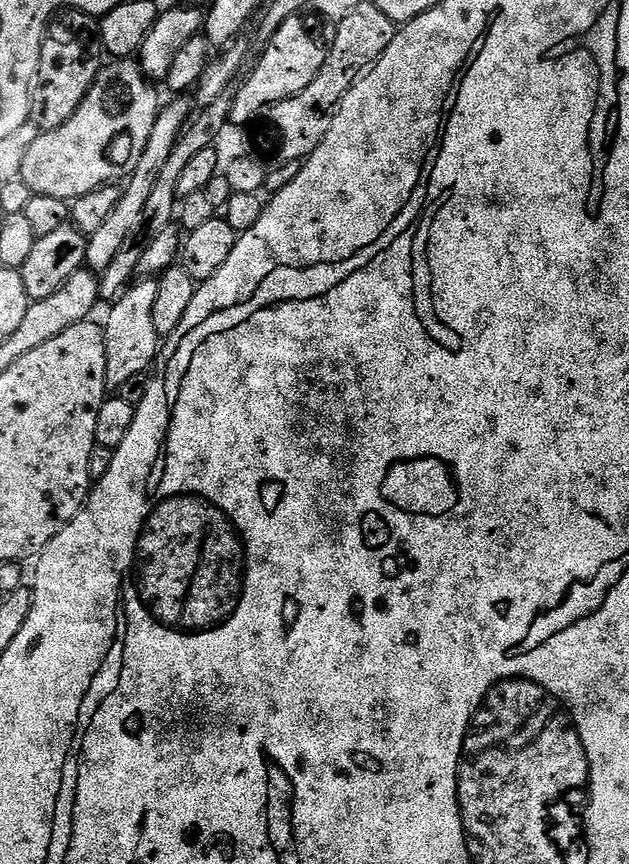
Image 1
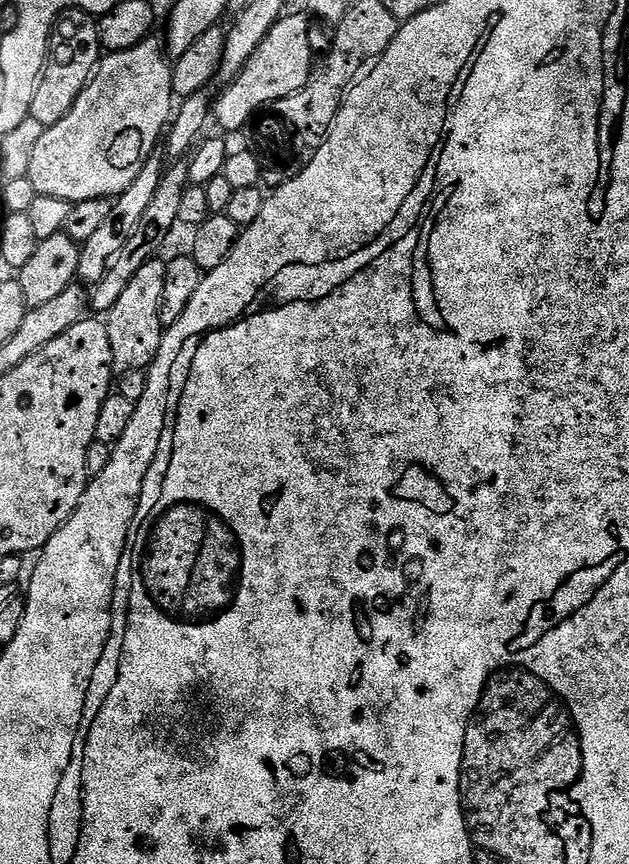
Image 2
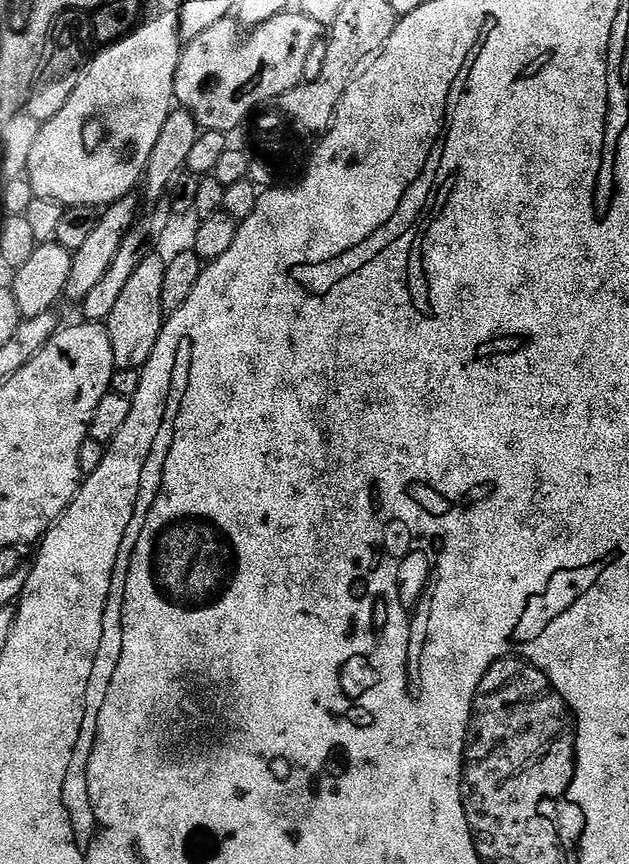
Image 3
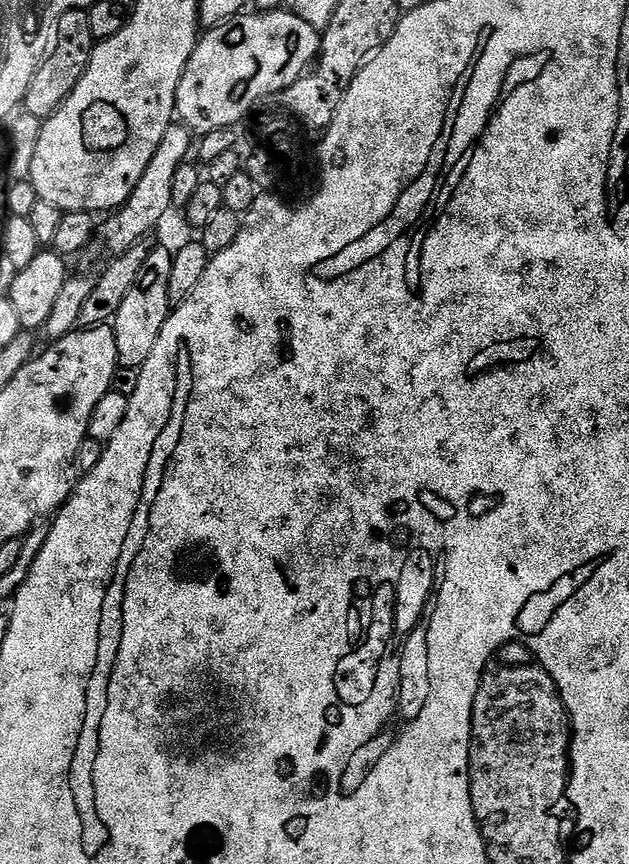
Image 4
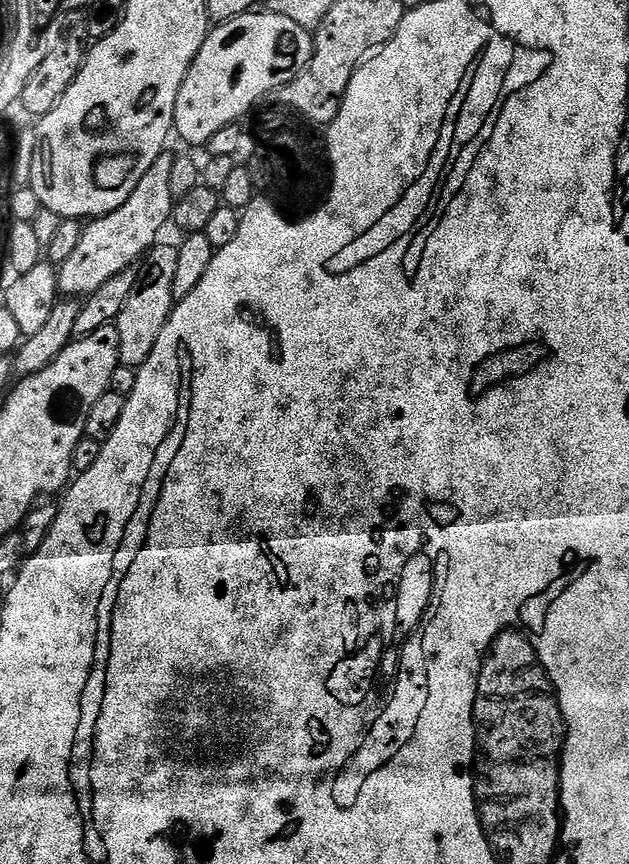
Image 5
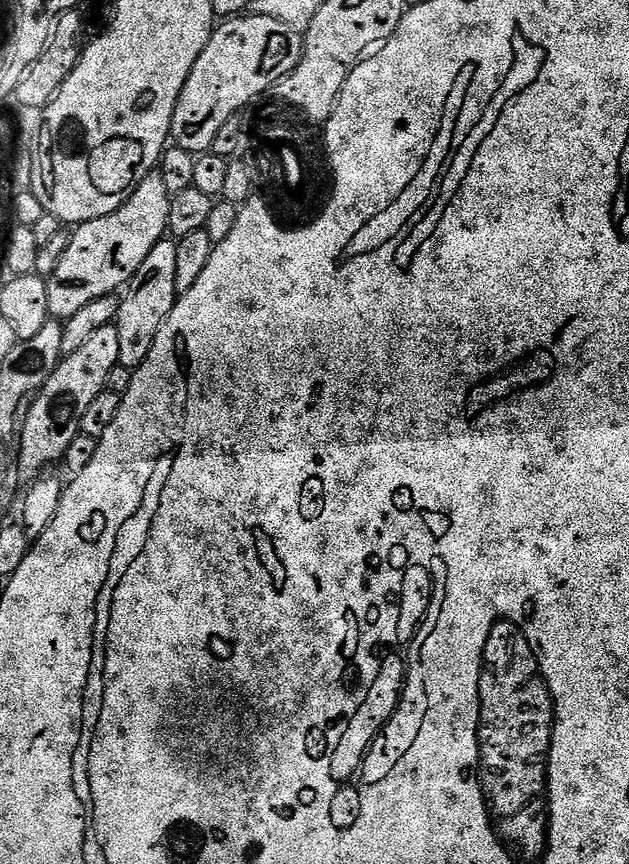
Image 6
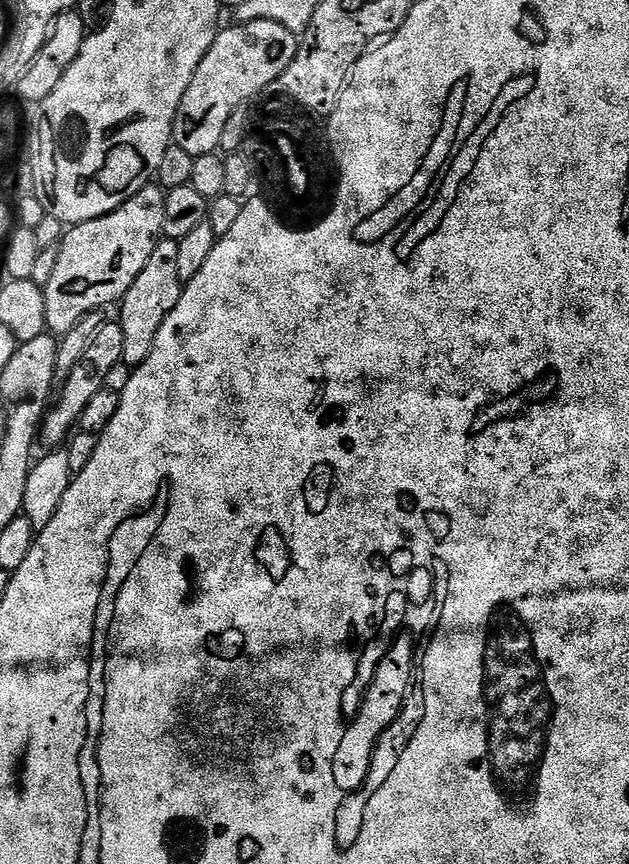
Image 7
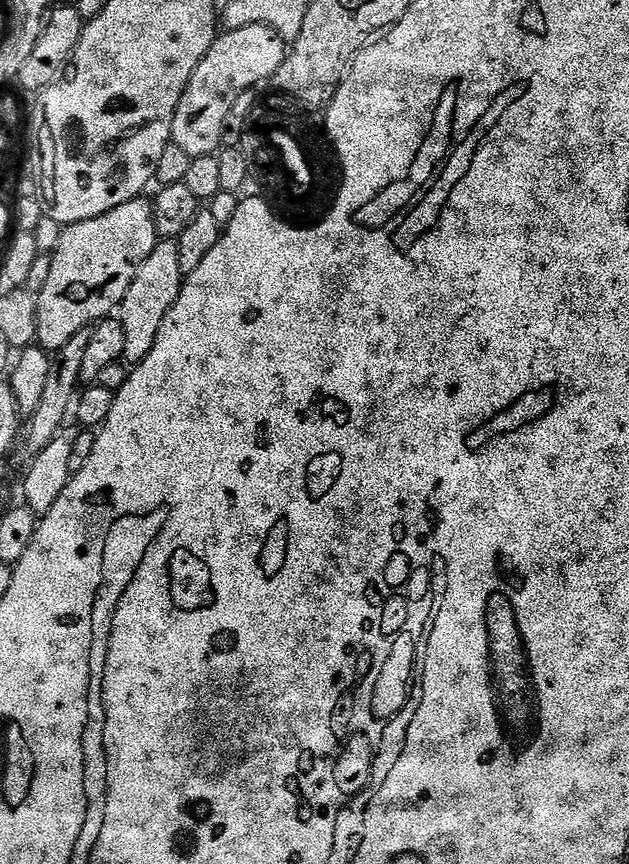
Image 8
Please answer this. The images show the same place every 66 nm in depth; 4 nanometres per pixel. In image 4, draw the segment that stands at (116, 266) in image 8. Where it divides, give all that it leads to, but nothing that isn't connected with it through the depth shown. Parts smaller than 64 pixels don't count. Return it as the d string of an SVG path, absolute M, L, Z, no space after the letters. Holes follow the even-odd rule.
M173 122L166 130L162 142L158 142L158 150L154 150L154 158L150 158L150 166L146 166L146 174L138 178L138 186L130 194L130 198L124 203L123 208L113 211L107 217L108 220L99 225L99 239L104 239L106 247L112 254L119 254L130 250L140 240L149 234L155 233L158 220L162 214L173 208L172 183L174 174L178 174L178 166L182 166L189 159L188 151L194 148L194 136L187 128Z

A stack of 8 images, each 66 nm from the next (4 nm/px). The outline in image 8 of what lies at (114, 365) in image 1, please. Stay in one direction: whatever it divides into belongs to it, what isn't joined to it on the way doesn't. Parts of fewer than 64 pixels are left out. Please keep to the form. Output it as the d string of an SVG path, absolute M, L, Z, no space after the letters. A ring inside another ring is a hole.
M161 239L154 246L151 254L140 263L140 268L134 274L118 309L122 334L126 334L123 359L129 365L141 364L146 358L146 354L150 354L150 350L154 346L154 338L158 338L158 330L162 326L166 314L174 306L185 279L186 273L182 270L182 262L178 262L176 240Z

